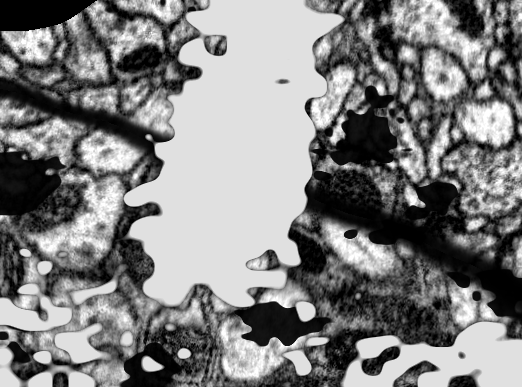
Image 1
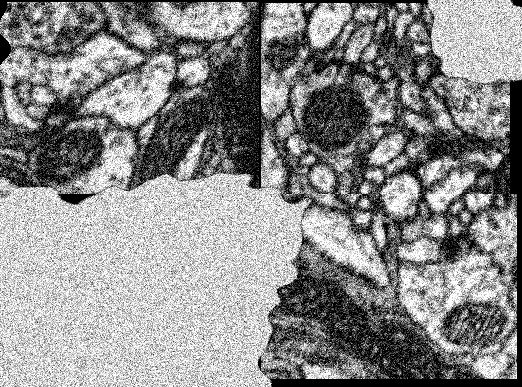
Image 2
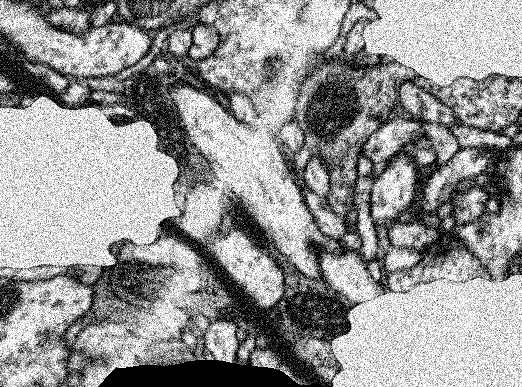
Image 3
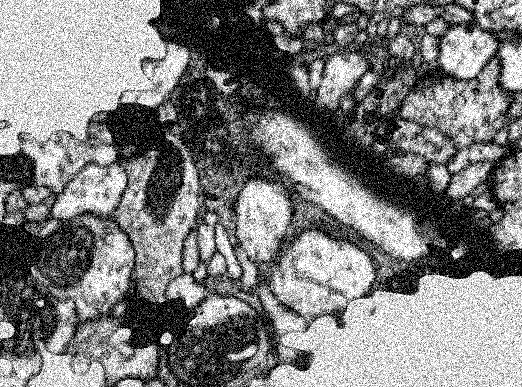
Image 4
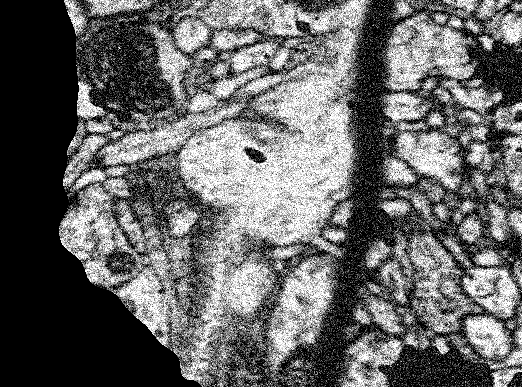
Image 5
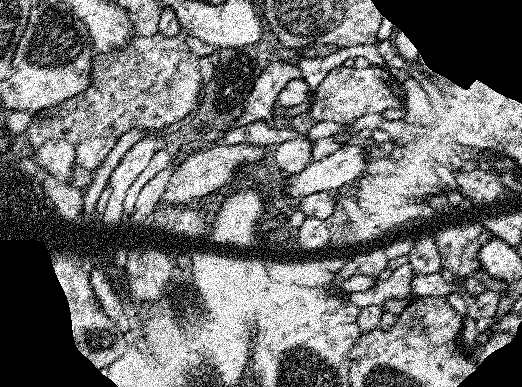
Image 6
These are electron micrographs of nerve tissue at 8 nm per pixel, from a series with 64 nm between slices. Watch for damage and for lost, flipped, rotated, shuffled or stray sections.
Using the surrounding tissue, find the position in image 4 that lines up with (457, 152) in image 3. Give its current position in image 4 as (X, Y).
(447, 182)

